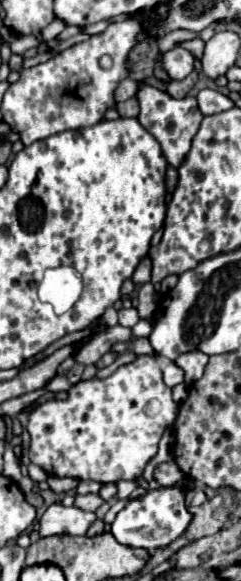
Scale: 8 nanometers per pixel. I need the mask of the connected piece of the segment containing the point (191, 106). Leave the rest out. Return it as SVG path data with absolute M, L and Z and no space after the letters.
M141 86L137 92L137 98L139 98L139 106L141 106L137 120L161 144L161 150L163 150L167 162L177 168L181 164L181 158L185 158L185 154L189 152L191 140L197 134L199 124L203 120L203 114L197 108L197 100L191 96L183 98L183 100L175 100L173 96L161 92L157 88L151 88L151 86Z

